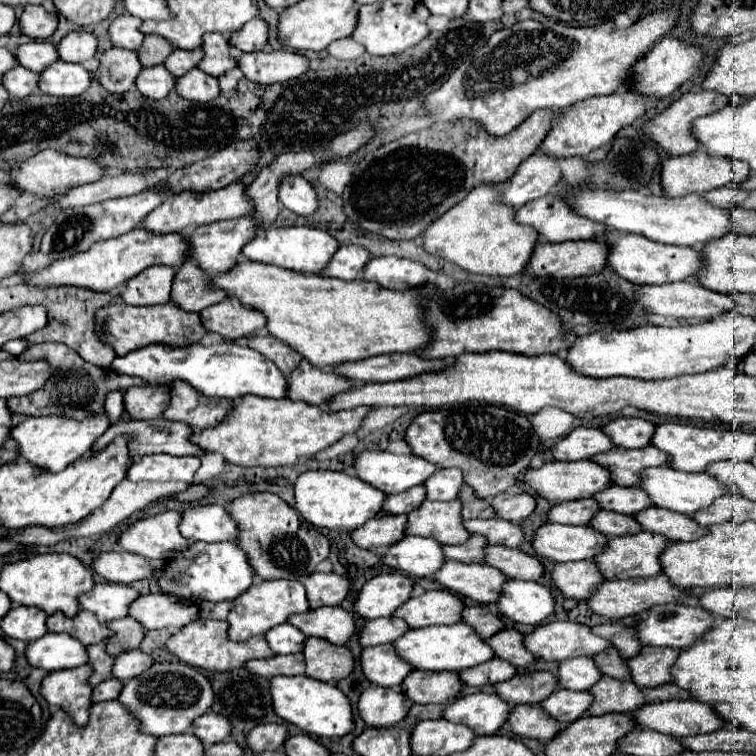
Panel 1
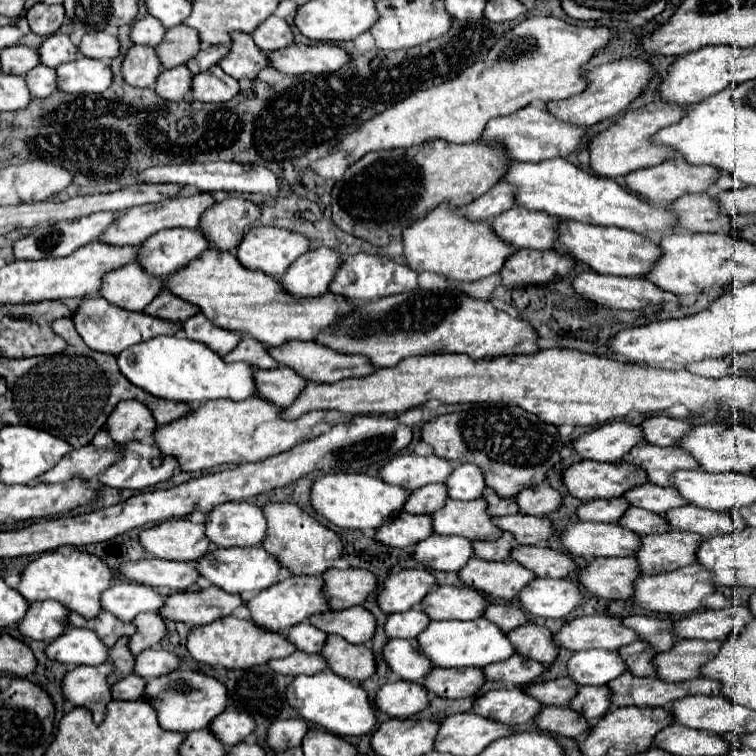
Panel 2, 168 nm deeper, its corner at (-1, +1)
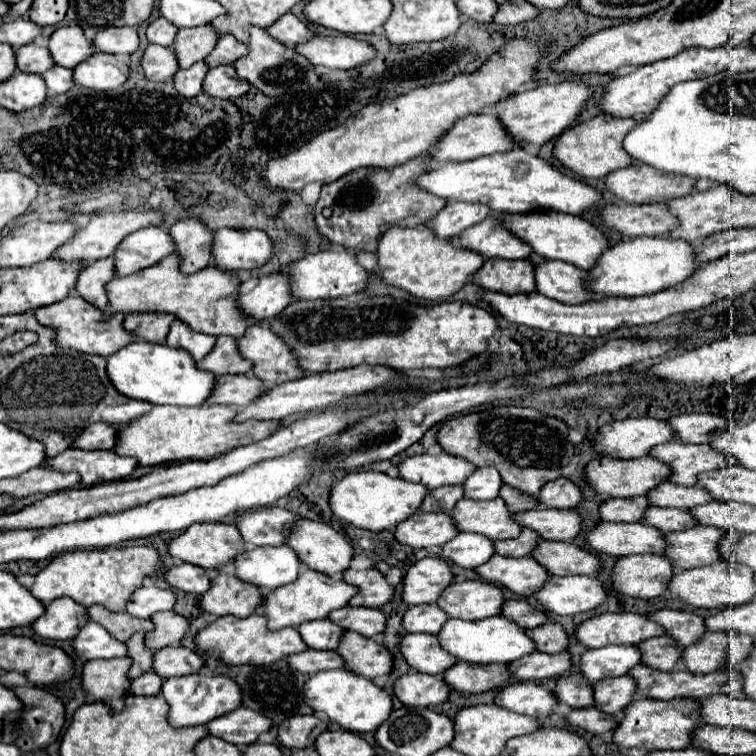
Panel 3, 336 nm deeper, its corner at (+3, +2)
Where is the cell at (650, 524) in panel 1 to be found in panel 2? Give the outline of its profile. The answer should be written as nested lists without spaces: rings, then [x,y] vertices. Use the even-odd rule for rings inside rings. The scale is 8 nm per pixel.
[[[680,506],[666,512],[670,526],[678,530],[690,530],[702,534],[704,538],[718,536],[718,534],[732,534],[746,526],[738,512],[714,512],[698,506]]]

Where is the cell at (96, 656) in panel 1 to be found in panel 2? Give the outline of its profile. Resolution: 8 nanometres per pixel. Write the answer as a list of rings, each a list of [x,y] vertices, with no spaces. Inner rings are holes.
[[[122,636],[110,650],[110,662],[116,666],[114,674],[110,676],[110,684],[122,680],[124,676],[132,674],[134,672],[134,654],[130,652],[128,648],[128,642],[130,638],[128,636]]]

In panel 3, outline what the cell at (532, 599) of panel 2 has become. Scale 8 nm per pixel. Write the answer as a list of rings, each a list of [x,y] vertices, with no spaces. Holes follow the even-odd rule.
[[[550,577],[542,589],[536,591],[536,599],[544,611],[576,615],[602,605],[606,601],[606,591],[594,577]]]

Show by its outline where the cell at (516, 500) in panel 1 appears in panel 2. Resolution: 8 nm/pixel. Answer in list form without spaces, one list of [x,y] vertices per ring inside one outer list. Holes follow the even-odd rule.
[[[544,482],[536,488],[528,488],[528,490],[520,492],[520,496],[516,496],[516,500],[520,504],[520,512],[534,514],[534,516],[546,516],[546,514],[558,510],[558,506],[562,504],[562,494]]]

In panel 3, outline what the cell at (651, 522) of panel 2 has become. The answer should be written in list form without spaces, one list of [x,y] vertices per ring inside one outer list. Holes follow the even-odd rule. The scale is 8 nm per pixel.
[[[648,507],[644,511],[644,523],[670,533],[670,531],[682,531],[688,527],[694,527],[694,519],[688,511],[682,509],[662,509],[662,507]]]

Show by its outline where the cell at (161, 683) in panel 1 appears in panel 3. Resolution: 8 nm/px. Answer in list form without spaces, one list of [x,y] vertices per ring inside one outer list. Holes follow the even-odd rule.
[[[194,673],[194,675],[184,675],[184,677],[168,677],[162,683],[162,691],[160,695],[164,695],[164,699],[168,701],[168,723],[172,727],[194,727],[194,725],[206,725],[212,719],[234,711],[240,701],[242,701],[242,693],[240,687],[222,675],[202,675],[202,673]]]

